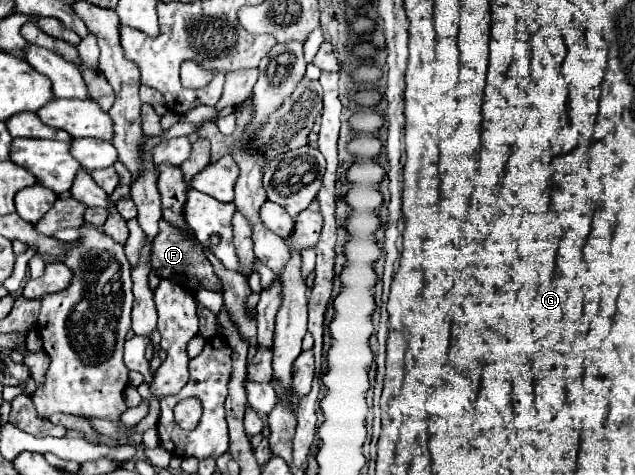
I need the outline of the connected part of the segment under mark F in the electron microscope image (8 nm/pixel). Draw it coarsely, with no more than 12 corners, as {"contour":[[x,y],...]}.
{"contour":[[159,221],[149,263],[191,295],[223,291],[201,243]]}

